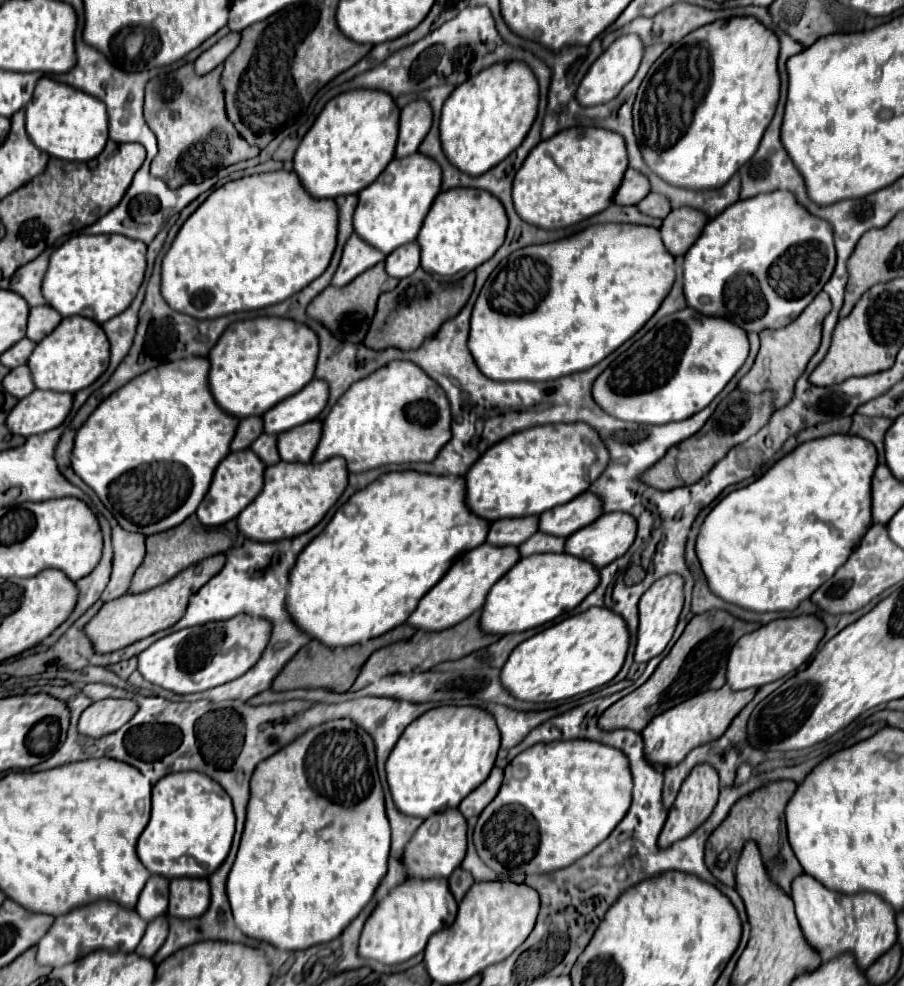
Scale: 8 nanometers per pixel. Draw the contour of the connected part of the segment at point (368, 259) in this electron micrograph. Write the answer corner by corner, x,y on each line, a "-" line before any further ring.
352,234
344,246
344,254
342,254
340,266
334,274
332,286
346,286
358,274
362,274
364,270
382,262
384,258
386,258
386,254
382,254
382,252
378,252
378,248
366,244
360,236

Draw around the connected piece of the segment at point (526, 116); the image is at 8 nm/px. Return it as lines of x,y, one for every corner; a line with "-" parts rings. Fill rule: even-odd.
518,60
498,62
460,84
444,102
440,116
440,140
448,160
462,172
478,176
500,164
526,138
538,114
538,80

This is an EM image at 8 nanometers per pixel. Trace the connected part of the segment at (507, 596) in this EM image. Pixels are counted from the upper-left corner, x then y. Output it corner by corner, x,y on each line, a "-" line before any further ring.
566,552
538,554
522,558
490,590
482,608
482,628
494,634
514,634
542,626
560,614
574,610
600,584
600,570
588,560
578,560

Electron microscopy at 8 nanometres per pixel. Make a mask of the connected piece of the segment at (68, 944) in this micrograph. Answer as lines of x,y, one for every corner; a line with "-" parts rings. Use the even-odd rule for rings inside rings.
96,900
94,904
86,904
82,908
74,908
68,914
56,916
46,936
38,942
38,964
58,968
94,950
134,952
144,936
144,930
146,930
146,920
142,920
136,910
122,908
112,900

